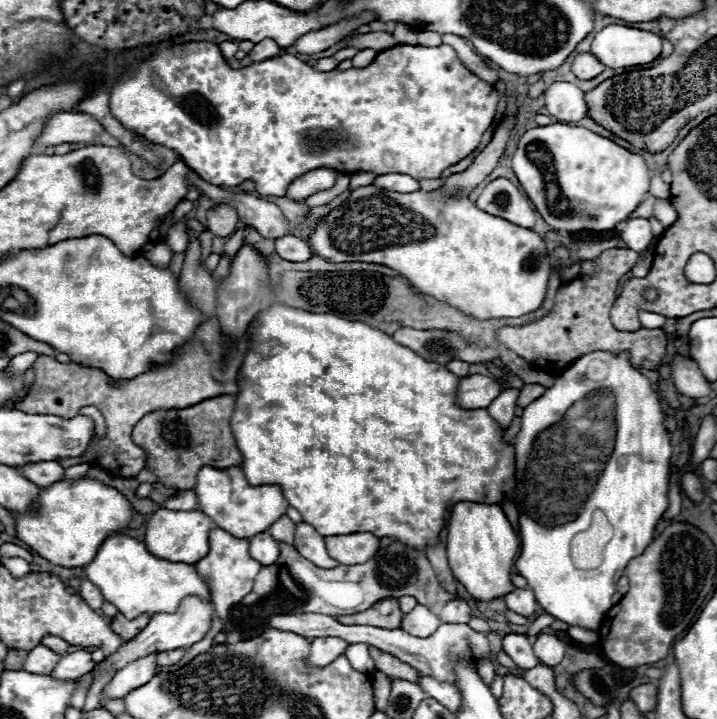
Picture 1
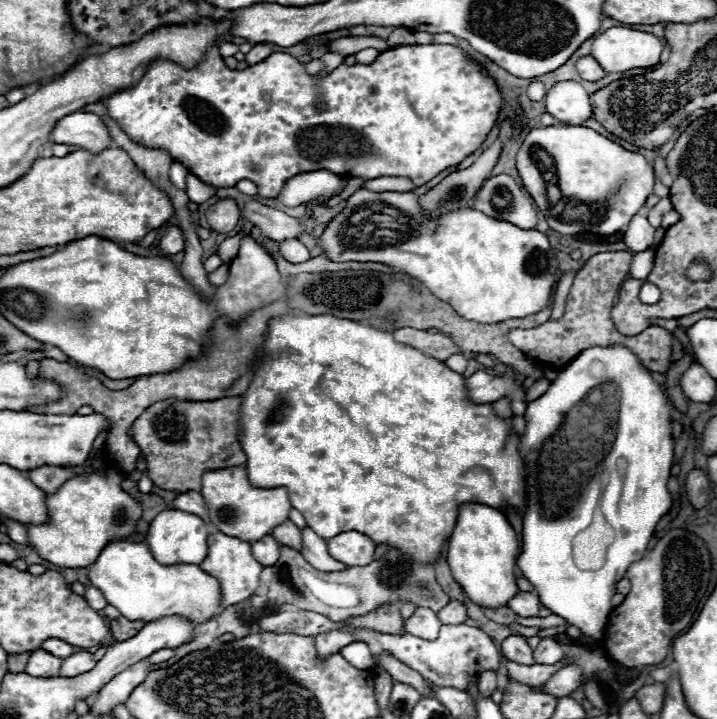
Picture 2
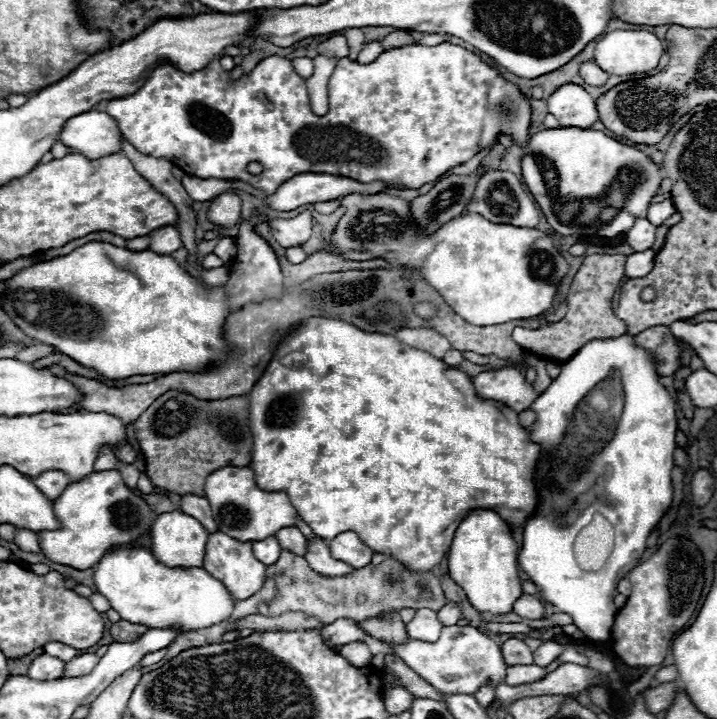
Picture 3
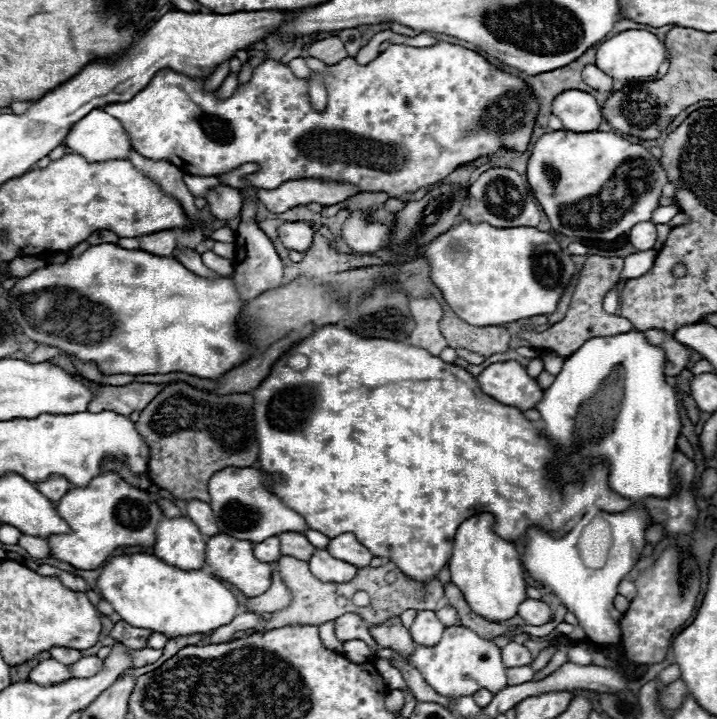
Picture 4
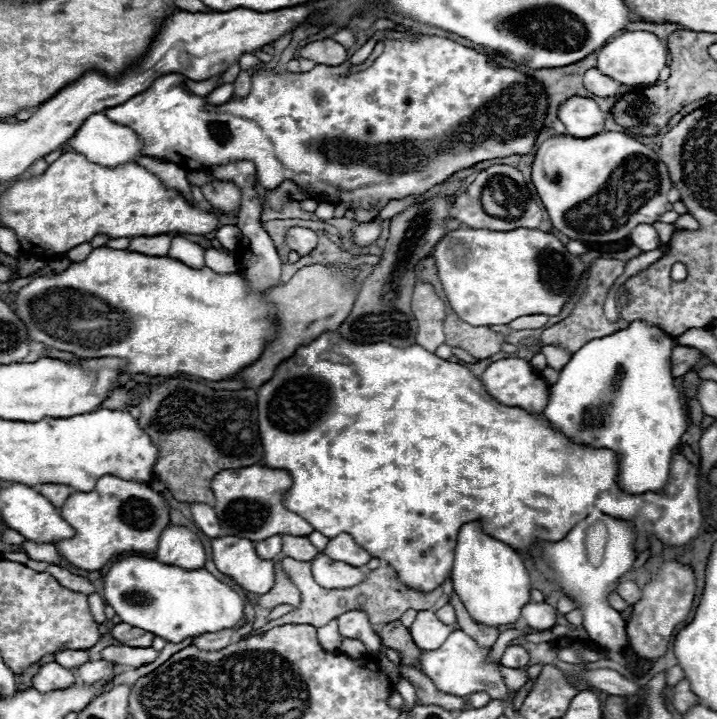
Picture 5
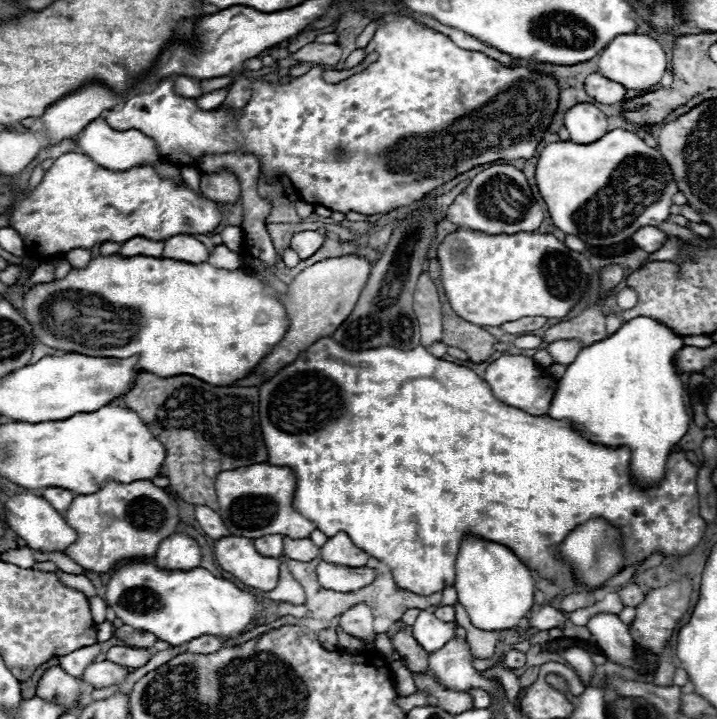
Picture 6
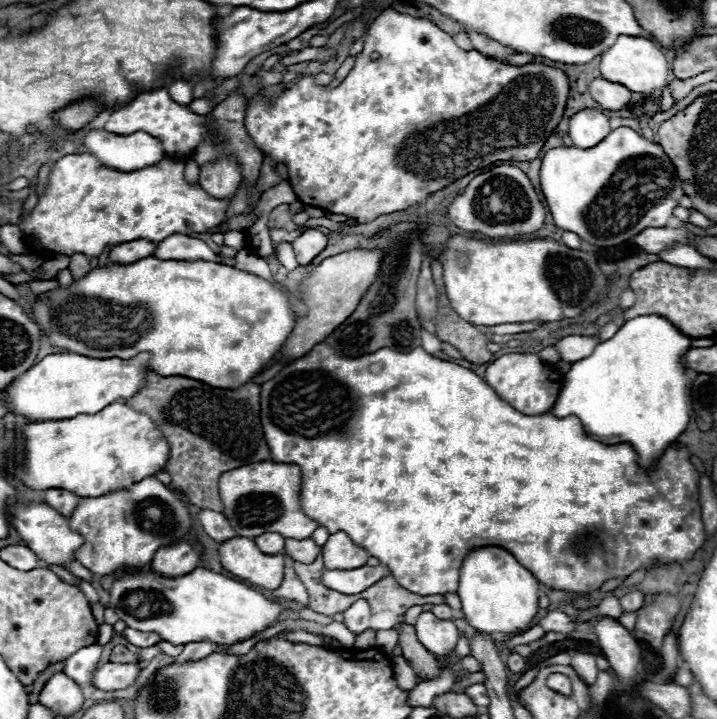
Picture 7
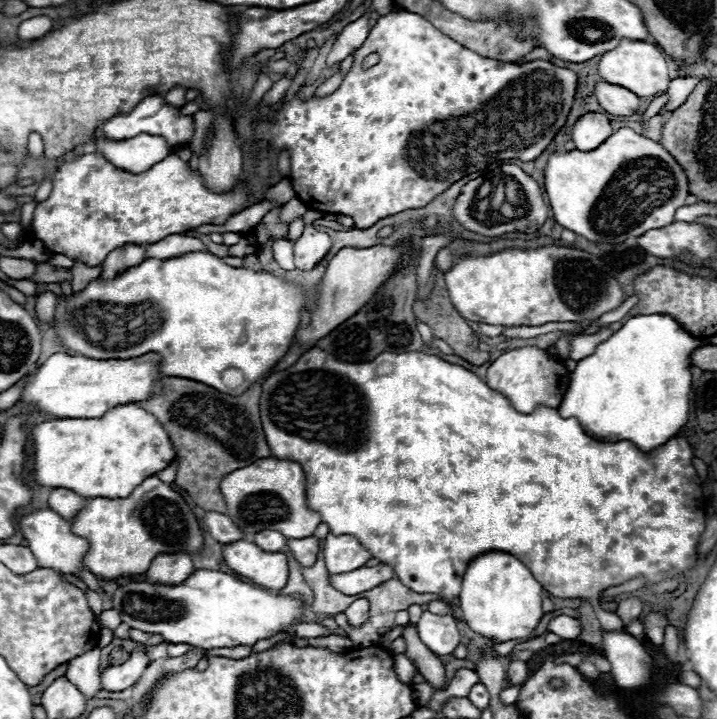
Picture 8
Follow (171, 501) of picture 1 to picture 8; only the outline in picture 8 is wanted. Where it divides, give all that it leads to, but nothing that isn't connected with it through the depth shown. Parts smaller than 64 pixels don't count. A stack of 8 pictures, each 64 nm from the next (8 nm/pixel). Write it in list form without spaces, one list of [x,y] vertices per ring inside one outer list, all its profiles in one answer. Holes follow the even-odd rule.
[[[206,512],[204,514],[204,526],[206,526],[208,534],[222,544],[246,538],[242,534],[242,530],[238,530],[238,526],[234,526],[234,522],[226,514],[220,514],[220,512]]]

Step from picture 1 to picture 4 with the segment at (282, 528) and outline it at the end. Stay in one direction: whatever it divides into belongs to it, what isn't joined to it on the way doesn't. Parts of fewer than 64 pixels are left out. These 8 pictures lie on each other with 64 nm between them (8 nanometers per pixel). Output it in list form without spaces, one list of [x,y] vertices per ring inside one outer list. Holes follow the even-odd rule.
[[[280,532],[278,538],[280,538],[282,554],[286,554],[286,556],[294,556],[298,560],[308,560],[314,552],[314,546],[300,532]]]

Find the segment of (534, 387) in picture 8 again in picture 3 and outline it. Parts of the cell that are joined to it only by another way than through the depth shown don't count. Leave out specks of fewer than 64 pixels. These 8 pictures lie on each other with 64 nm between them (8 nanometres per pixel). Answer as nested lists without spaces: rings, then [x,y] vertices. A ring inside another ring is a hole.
[[[518,366],[480,372],[472,378],[472,384],[476,388],[478,398],[504,402],[514,412],[528,410],[530,404],[538,398]]]

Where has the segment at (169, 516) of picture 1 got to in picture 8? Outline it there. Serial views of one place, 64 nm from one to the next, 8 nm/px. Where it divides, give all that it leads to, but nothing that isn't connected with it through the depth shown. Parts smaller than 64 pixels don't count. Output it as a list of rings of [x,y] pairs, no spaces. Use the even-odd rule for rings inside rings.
[[[174,552],[174,554],[158,554],[148,572],[148,582],[182,582],[194,572],[192,556],[188,552]]]

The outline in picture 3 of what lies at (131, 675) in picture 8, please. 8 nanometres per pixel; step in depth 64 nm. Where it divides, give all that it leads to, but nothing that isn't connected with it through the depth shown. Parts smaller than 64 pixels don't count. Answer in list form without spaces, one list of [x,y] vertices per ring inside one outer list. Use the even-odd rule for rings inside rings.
[[[80,654],[76,658],[72,658],[70,662],[66,662],[66,668],[64,668],[64,674],[68,678],[72,676],[84,676],[84,674],[90,674],[90,670],[98,664],[98,656],[96,654]]]

